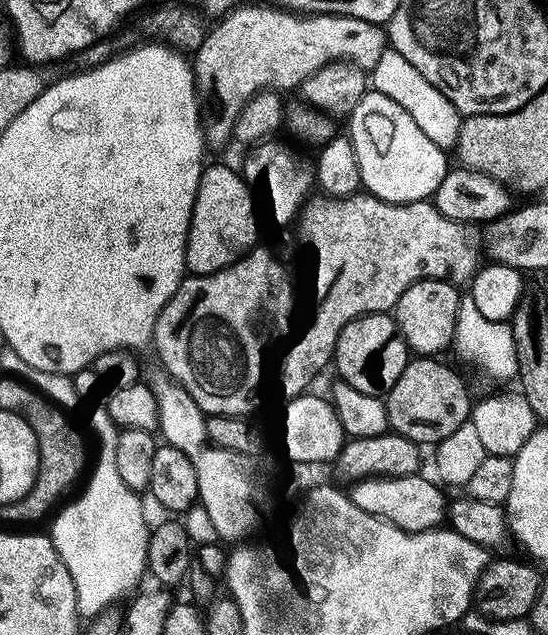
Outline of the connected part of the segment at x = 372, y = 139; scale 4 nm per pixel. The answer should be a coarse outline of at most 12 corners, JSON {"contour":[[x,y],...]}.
{"contour":[[368,90],[348,123],[362,188],[433,197],[448,171],[408,110]]}

